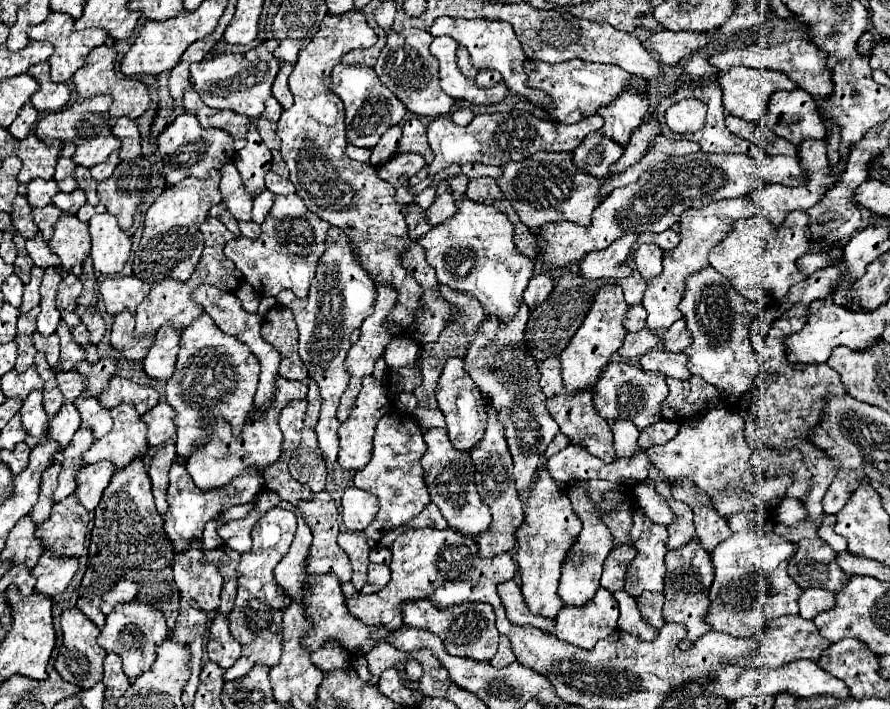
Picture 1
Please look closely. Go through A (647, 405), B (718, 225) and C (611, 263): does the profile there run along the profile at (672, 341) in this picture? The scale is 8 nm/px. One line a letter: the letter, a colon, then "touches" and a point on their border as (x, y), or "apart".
A: apart
B: touches (672, 323)
C: apart

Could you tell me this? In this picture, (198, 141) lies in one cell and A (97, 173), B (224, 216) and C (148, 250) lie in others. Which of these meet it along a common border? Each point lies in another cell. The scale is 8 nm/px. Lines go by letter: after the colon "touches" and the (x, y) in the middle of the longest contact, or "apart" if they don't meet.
A: apart
B: apart
C: touches (184, 179)

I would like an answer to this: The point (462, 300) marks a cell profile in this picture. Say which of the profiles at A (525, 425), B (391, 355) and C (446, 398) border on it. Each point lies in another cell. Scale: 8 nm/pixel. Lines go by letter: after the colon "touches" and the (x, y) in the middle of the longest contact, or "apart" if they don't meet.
A: touches (474, 337)
B: touches (417, 354)
C: touches (440, 375)

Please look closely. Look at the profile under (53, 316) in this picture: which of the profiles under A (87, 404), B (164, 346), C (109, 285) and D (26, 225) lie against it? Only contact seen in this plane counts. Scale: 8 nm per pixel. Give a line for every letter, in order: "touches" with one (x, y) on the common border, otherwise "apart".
A: apart
B: apart
C: apart
D: apart

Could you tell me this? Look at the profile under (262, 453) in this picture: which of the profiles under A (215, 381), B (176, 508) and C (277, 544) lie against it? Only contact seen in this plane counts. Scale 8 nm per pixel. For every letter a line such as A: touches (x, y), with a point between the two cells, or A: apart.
A: touches (230, 425)
B: touches (217, 488)
C: apart

